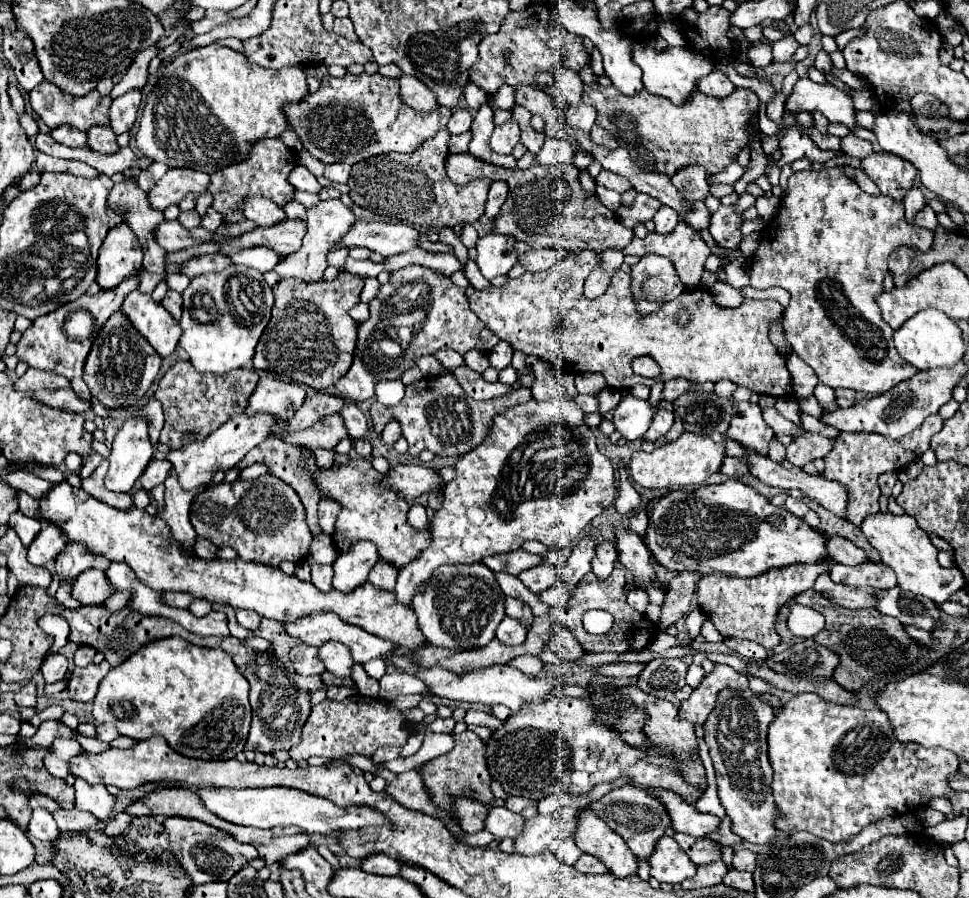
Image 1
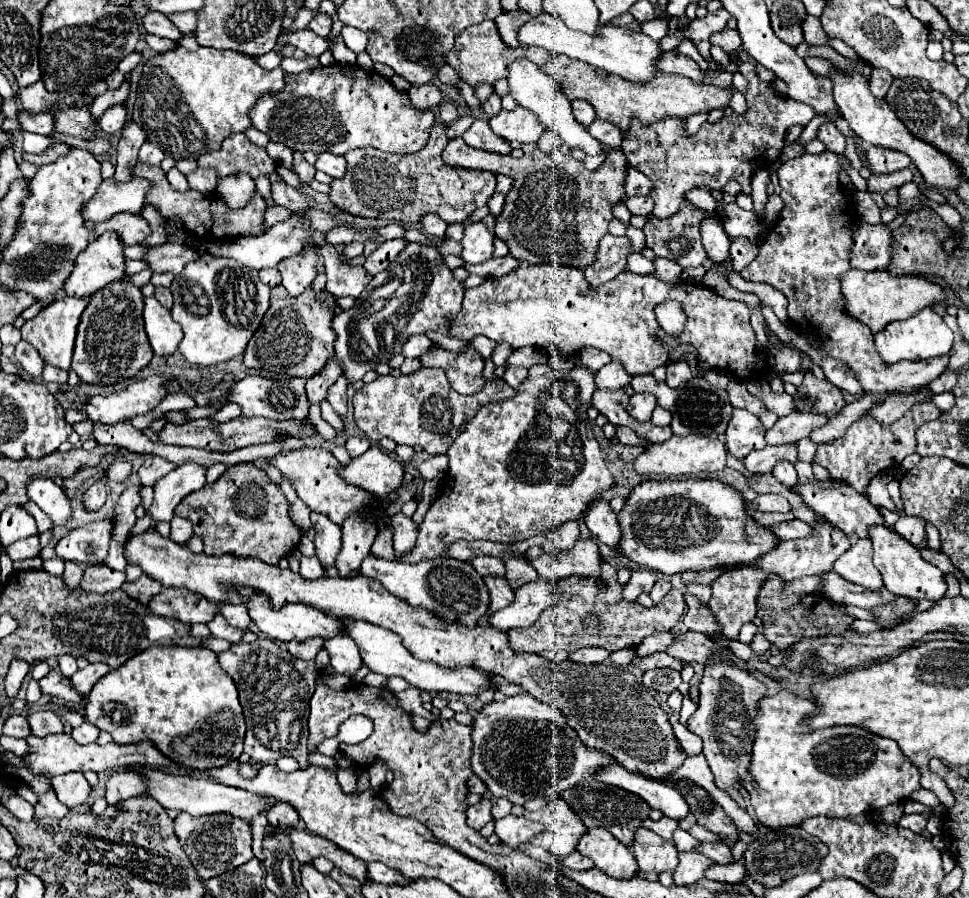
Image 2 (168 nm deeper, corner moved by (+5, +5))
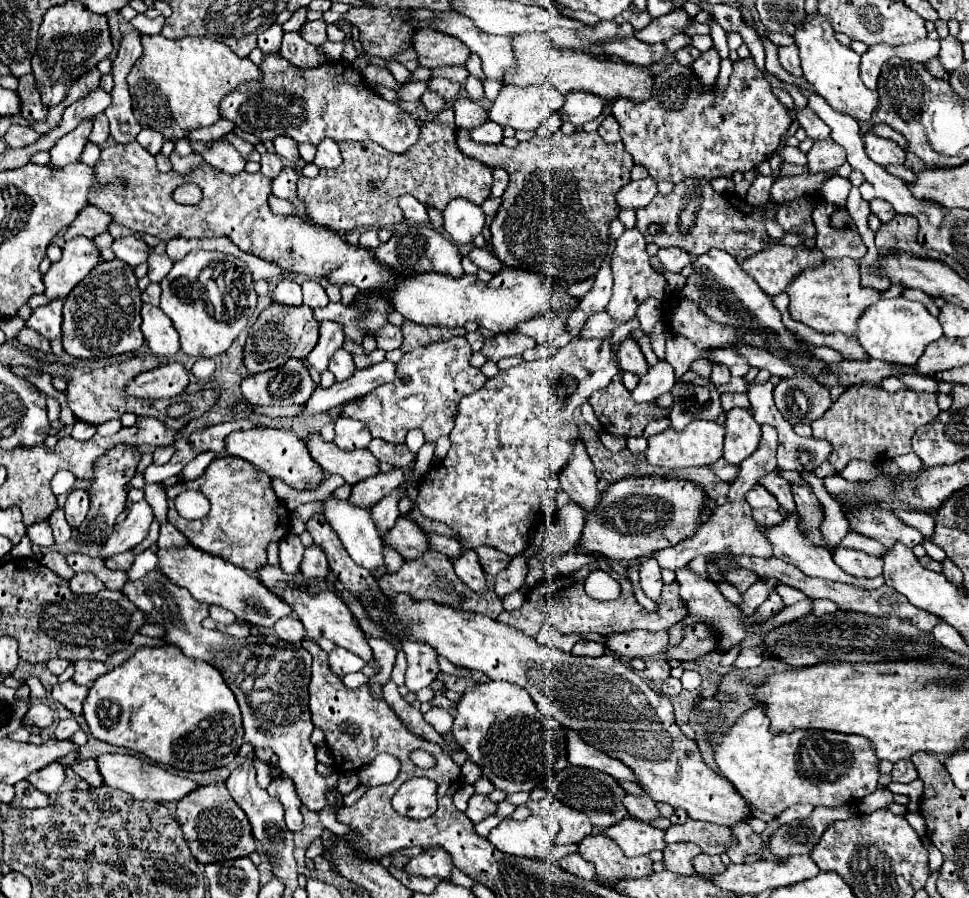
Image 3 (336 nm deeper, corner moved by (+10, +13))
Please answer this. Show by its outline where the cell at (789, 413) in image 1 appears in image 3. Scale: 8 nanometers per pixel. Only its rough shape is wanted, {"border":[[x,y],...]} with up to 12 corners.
{"border":[[797,516],[763,530],[773,554],[803,574],[857,588],[879,588],[883,576],[849,576],[831,552],[797,532]]}

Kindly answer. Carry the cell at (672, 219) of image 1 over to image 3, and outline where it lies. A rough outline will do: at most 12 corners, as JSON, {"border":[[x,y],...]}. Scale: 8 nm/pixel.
{"border":[[753,58],[723,98],[691,66],[613,116],[655,180],[729,178],[791,126]]}

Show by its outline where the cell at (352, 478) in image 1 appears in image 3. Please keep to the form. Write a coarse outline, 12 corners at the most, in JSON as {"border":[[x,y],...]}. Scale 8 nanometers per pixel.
{"border":[[283,428],[227,436],[227,454],[297,490],[327,480],[305,440]]}

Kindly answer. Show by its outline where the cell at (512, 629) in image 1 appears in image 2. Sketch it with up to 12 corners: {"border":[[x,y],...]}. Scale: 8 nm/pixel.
{"border":[[552,582],[524,584],[488,624],[532,626],[556,600]]}

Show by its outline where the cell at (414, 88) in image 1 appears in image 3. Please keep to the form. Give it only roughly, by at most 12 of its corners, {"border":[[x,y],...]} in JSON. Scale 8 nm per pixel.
{"border":[[431,78],[427,90],[453,100],[461,86],[447,78]]}

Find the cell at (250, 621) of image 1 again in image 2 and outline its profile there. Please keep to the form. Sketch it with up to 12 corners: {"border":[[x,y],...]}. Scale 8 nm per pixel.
{"border":[[222,604],[220,614],[230,626],[246,628],[246,606]]}

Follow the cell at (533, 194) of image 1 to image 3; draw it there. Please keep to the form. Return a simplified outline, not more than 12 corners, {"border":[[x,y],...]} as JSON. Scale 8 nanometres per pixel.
{"border":[[561,130],[459,150],[509,174],[491,222],[505,266],[595,276],[621,142]]}

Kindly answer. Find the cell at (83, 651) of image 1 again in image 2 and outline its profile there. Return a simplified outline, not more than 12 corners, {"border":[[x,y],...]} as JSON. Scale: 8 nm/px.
{"border":[[60,656],[60,674],[70,678],[78,670],[76,658]]}

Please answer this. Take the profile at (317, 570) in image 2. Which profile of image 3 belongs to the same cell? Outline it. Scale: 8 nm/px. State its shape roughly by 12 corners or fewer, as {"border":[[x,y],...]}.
{"border":[[295,534],[279,544],[281,570],[297,576],[305,546]]}

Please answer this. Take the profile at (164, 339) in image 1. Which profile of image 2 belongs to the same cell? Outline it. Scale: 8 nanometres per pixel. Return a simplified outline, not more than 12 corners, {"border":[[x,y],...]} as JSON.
{"border":[[154,296],[144,300],[144,324],[156,356],[182,340],[180,324]]}

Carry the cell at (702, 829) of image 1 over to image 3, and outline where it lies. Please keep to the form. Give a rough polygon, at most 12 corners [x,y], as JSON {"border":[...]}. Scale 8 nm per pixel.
{"border":[[567,730],[569,764],[637,782],[621,760],[589,746]]}

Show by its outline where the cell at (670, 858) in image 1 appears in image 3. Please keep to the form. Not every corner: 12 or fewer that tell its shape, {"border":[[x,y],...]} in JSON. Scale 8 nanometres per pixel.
{"border":[[625,818],[599,832],[629,858],[663,850],[665,830]]}

